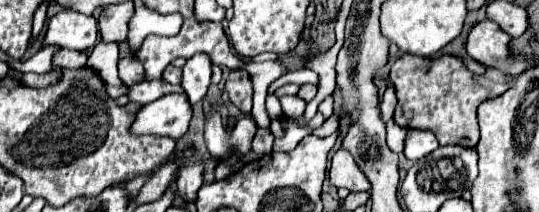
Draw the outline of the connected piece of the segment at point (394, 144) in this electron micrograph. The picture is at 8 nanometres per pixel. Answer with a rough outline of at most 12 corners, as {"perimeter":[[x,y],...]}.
{"perimeter":[[393,119],[387,121],[387,145],[391,151],[403,151],[407,129]]}

